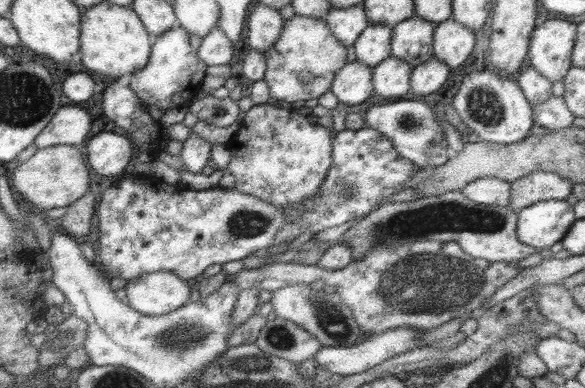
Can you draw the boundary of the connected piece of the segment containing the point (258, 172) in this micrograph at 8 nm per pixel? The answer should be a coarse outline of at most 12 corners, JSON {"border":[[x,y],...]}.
{"border":[[266,102],[227,143],[236,189],[283,212],[333,166],[334,132]]}

